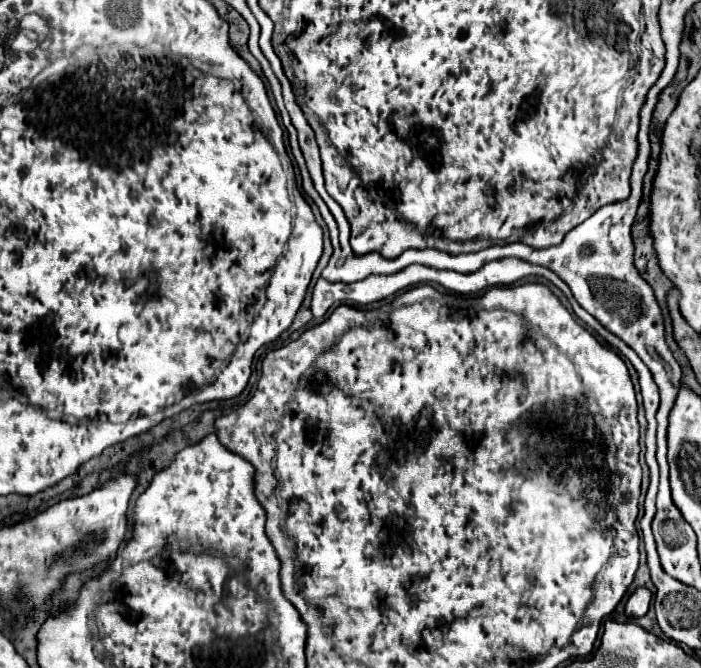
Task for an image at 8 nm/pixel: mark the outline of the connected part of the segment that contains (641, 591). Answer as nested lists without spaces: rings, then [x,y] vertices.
[[[638,587],[626,601],[626,615],[630,619],[638,619],[638,617],[644,617],[646,611],[648,611],[648,605],[650,605],[650,599],[652,599],[652,593],[646,589],[646,587]]]

